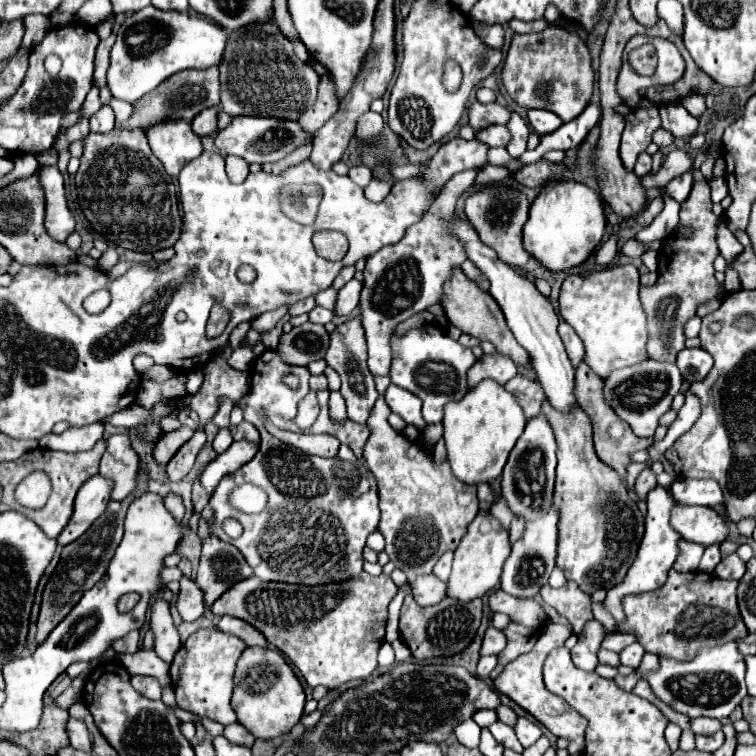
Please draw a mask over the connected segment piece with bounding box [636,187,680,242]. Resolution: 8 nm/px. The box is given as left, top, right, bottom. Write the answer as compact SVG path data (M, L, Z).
M665 187L660 189L662 198L664 198L664 210L654 218L654 222L650 226L646 226L644 230L638 232L636 240L642 242L652 242L652 240L662 240L666 236L670 236L678 224L678 212L680 212L680 204L676 204L676 200L672 200L668 194L665 194Z

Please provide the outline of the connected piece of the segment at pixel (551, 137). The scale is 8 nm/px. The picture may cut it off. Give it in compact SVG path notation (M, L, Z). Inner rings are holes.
M588 104L586 110L576 120L564 122L556 132L542 136L538 148L526 150L524 156L520 156L518 160L524 164L532 164L532 162L538 162L550 150L572 150L580 146L586 134L596 126L598 118L600 118L600 108L596 104Z

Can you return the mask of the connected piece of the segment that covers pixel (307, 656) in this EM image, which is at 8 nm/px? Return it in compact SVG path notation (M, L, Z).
M362 572L358 578L344 580L342 588L336 582L320 586L302 586L286 582L264 582L258 576L250 576L240 584L232 586L228 592L224 592L224 596L220 596L216 604L212 604L210 612L216 616L236 616L258 628L272 646L276 646L292 660L292 664L302 672L310 688L316 688L320 684L326 688L338 688L340 684L346 684L350 680L368 680L374 668L378 666L376 654L380 644L384 642L388 604L394 598L396 590L396 584L384 572L380 576L370 576Z

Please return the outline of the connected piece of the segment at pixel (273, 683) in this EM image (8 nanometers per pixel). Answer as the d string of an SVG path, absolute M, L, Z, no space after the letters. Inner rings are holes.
M246 648L236 664L232 708L238 722L252 732L254 738L272 740L288 734L304 712L306 694L294 670L286 664L284 656L272 648Z

